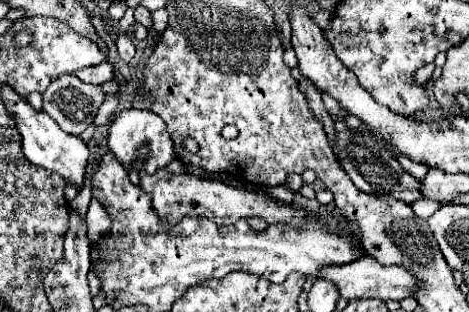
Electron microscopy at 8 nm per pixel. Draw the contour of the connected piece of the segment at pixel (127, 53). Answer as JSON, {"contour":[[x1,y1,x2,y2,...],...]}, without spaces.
{"contour":[[119,35,117,51,119,51,119,55,121,55,121,59,125,63,131,63,133,57,135,57,135,47,133,47,133,43,131,43,131,39,127,35]]}

